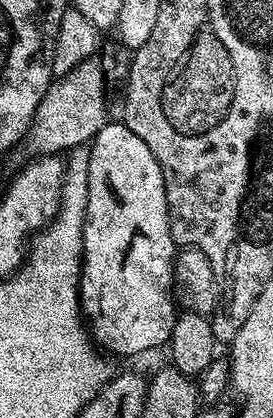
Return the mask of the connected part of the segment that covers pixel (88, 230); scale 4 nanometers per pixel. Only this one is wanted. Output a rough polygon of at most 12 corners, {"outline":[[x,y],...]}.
{"outline":[[122,122],[87,157],[81,311],[104,353],[170,341],[161,166]]}

